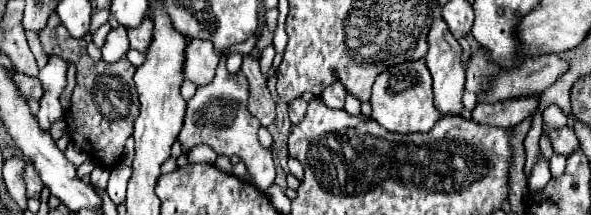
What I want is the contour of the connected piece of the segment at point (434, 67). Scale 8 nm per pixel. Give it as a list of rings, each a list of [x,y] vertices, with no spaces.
[[[435,18],[433,26],[429,30],[429,52],[425,56],[427,68],[433,76],[433,92],[435,92],[435,106],[441,114],[459,114],[463,104],[461,104],[461,94],[465,86],[465,68],[461,66],[461,46],[457,44],[455,36],[447,28],[443,18]]]

